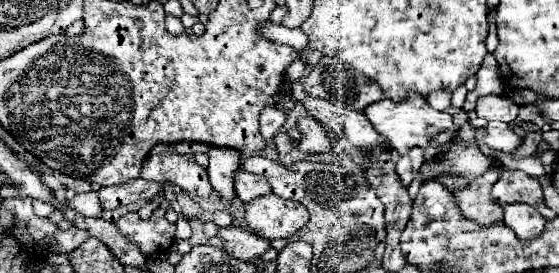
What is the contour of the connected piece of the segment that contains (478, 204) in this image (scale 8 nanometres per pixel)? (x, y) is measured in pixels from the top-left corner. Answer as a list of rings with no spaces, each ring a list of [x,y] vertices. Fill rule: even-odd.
[[[491,158],[491,166],[487,172],[475,178],[475,182],[465,182],[461,176],[455,174],[439,174],[439,182],[443,186],[455,186],[455,200],[459,210],[467,216],[477,220],[479,224],[495,224],[497,220],[503,218],[503,210],[499,204],[491,200],[489,188],[499,180],[503,164],[497,158]]]

